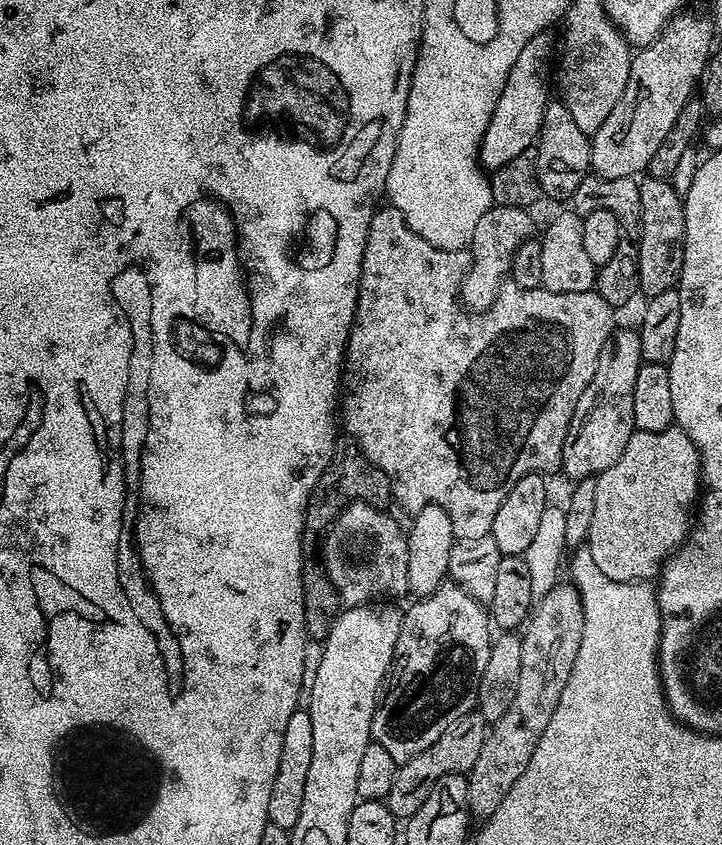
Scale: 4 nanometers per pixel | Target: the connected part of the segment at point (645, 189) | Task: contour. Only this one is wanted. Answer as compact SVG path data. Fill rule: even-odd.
M648 176L641 179L639 185L642 198L642 214L638 233L640 292L643 295L646 294L645 297L651 298L666 290L676 288L680 283L684 261L686 214L684 213L684 198L674 190L671 179L659 180Z

